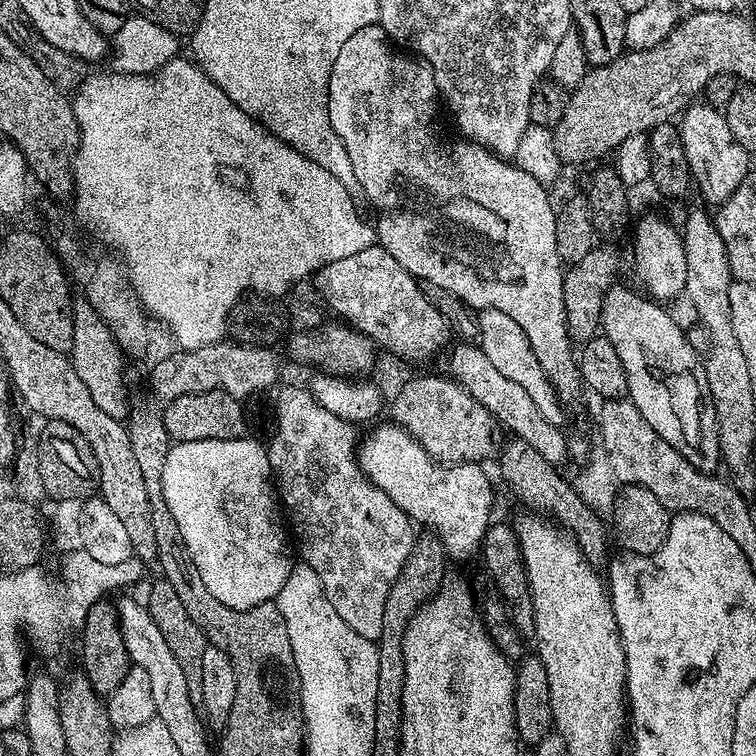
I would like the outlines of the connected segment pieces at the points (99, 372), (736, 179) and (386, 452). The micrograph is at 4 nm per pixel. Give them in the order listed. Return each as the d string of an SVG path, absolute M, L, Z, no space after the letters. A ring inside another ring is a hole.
M73 299L72 321L74 334L70 359L74 370L78 370L78 378L82 378L86 390L90 390L90 398L94 398L94 402L103 412L110 414L110 418L123 421L130 411L128 388L124 385L125 353L114 338L114 334L110 334L110 326L102 322L98 310L94 310L94 306L90 306L88 300Z
M693 102L683 109L678 120L679 137L695 190L697 188L701 198L709 200L712 206L719 206L734 194L742 178L750 175L750 152L736 141L734 134L730 134L730 126L719 107L711 108L708 104L700 103Z
M391 427L376 428L365 440L363 437L358 448L358 459L364 475L378 485L413 521L419 522L428 516L429 522L436 524L435 531L451 559L453 556L456 560L468 560L475 552L477 555L484 543L484 535L488 533L488 525L493 519L492 484L488 481L487 474L483 472L483 467L480 464L458 463L451 466L437 464L405 428Z

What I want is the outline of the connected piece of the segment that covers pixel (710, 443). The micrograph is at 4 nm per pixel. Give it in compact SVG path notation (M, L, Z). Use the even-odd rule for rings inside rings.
M614 286L606 294L600 318L604 327L603 336L612 343L614 350L618 350L618 358L622 358L622 370L626 370L628 383L627 399L638 406L638 414L650 422L650 430L654 430L658 438L680 452L682 458L689 460L700 472L715 473L716 464L718 468L721 463L718 422L701 357L696 357L687 334L676 325L675 318L664 309L667 307L663 303L645 298L631 287L620 287Z

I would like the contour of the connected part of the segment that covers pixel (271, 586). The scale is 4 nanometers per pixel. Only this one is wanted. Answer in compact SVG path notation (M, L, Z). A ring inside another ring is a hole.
M248 439L173 443L166 454L166 466L162 466L164 501L166 506L170 506L170 514L174 514L174 522L178 522L178 531L182 534L182 542L186 542L186 550L194 562L194 566L198 566L198 574L202 574L202 583L205 584L206 590L210 590L210 594L214 594L214 598L218 598L218 602L222 602L222 606L230 606L234 610L250 610L259 604L275 601L282 590L282 586L286 586L286 578L290 578L294 567L294 552L290 547L290 536L286 531L281 509L278 507L272 467L268 461L268 449L263 443L259 444L256 440Z

